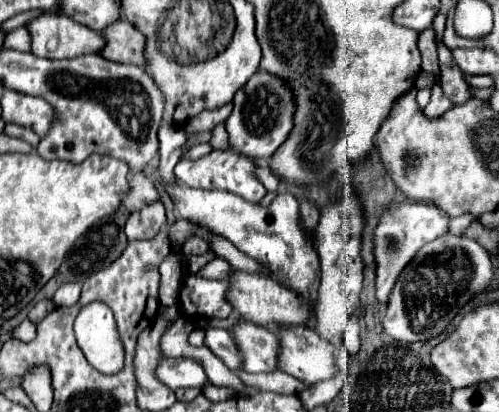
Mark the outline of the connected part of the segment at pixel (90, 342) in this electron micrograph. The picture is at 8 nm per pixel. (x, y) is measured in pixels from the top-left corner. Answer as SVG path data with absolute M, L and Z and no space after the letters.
M93 301L79 311L75 335L87 361L95 369L101 373L117 373L123 367L123 345L113 313L105 303Z

